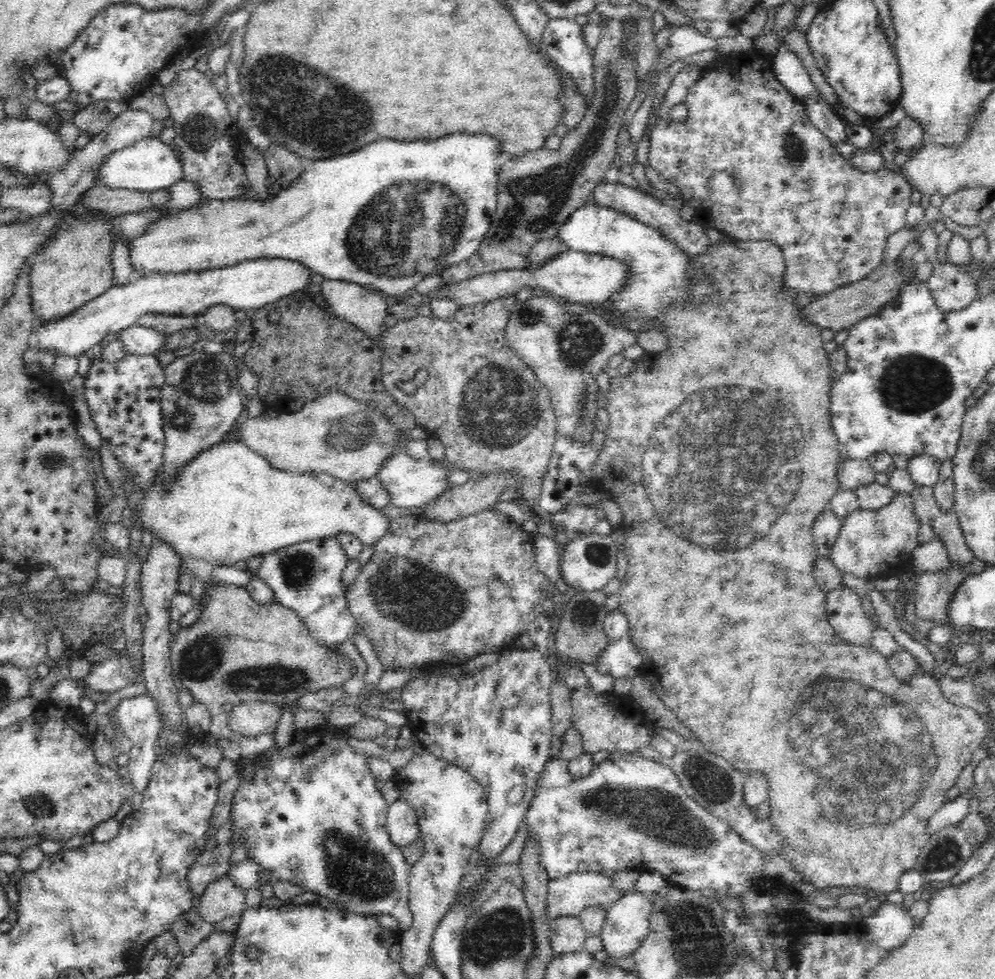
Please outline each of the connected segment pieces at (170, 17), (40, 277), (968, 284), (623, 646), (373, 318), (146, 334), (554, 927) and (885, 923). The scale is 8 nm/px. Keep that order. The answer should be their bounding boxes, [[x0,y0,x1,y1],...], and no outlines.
[[51,4,207,109],[29,216,116,327],[926,262,977,314],[596,635,645,679],[320,279,388,342],[118,323,169,355],[549,916,586,956],[865,904,916,951]]

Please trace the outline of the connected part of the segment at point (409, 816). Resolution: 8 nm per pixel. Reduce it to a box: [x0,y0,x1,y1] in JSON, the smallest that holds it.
[385,798,419,847]

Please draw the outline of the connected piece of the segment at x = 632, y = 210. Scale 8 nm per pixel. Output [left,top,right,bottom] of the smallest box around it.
[591,181,712,256]

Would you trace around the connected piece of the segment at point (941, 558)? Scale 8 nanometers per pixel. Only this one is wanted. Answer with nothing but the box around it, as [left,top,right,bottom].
[911,538,950,576]

